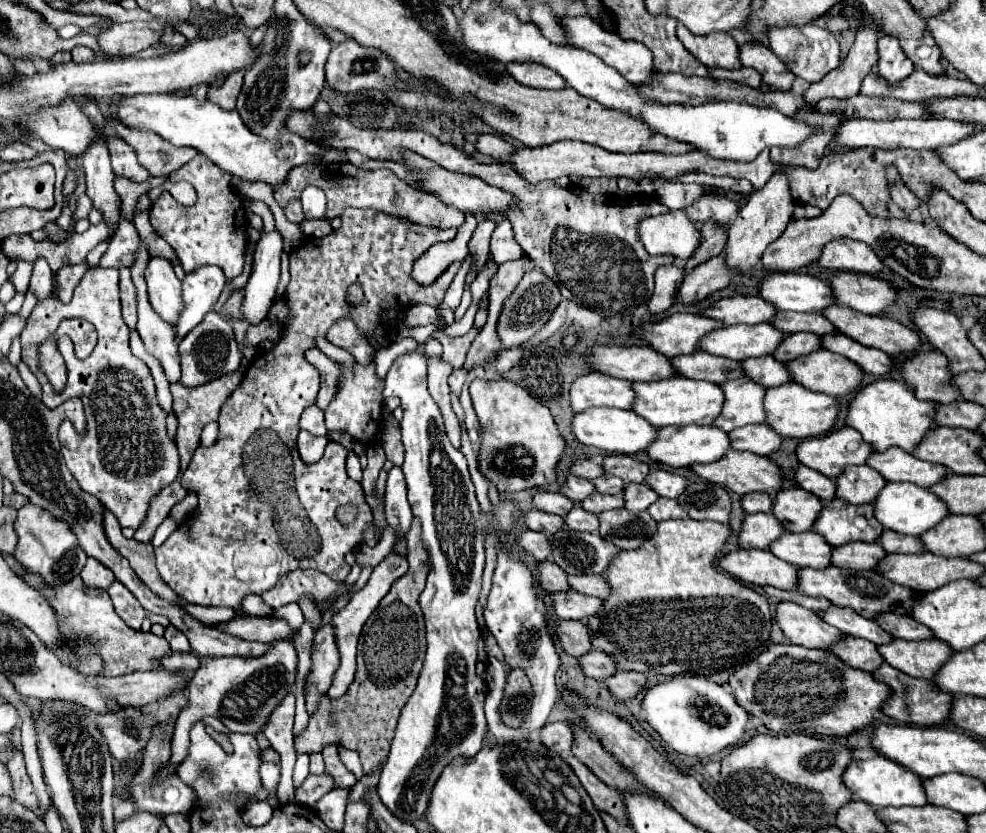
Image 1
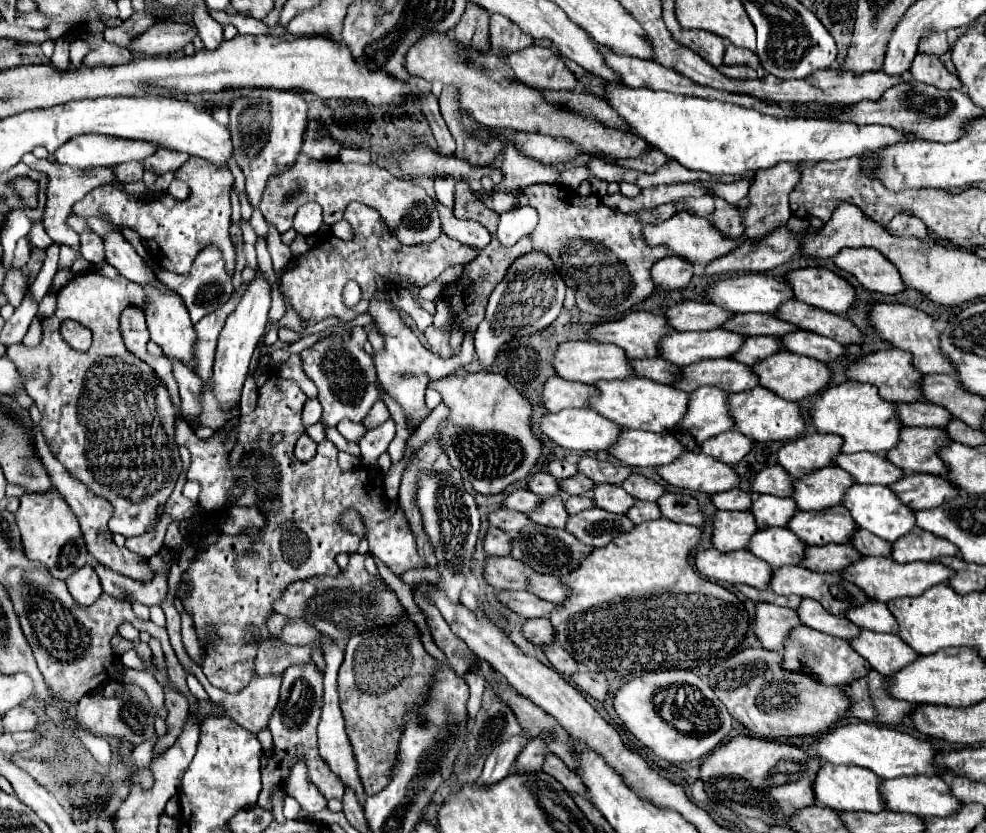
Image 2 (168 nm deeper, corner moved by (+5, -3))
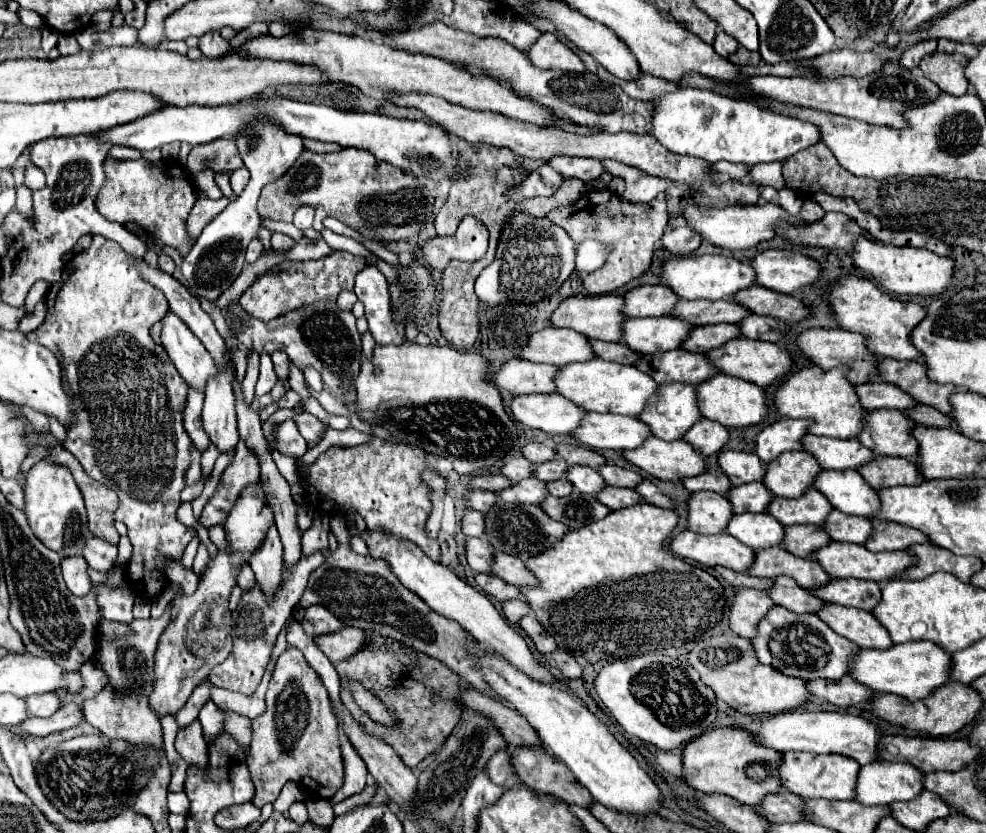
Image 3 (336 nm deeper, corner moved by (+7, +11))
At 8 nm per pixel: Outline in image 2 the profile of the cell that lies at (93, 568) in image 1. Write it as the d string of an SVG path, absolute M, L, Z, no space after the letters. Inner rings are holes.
M82 566L80 570L76 570L68 580L66 580L70 594L76 602L80 602L80 606L90 606L100 594L102 594L102 586L100 580L94 572L92 566Z

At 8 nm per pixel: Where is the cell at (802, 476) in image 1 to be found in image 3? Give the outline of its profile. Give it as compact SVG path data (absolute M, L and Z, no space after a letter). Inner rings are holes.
M720 452L720 468L732 480L734 486L764 480L764 462L756 454L746 452Z

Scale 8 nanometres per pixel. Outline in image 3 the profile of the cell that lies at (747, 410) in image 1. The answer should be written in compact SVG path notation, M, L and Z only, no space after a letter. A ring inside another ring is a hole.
M686 382L664 384L660 400L640 416L640 420L652 428L652 434L662 440L682 438L700 418L702 412L696 404L696 386Z

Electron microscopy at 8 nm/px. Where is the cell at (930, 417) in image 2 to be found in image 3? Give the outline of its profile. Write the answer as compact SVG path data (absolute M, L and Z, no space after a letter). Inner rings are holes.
M888 382L860 384L860 386L856 386L856 392L866 410L898 408L898 410L906 412L906 410L916 408L916 400L912 400L912 396L908 396L906 392L900 392L900 388L896 388Z

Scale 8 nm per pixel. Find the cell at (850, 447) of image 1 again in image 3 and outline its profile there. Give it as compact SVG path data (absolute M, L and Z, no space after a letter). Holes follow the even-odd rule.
M784 418L770 426L766 426L756 436L756 454L762 462L768 464L768 460L776 460L782 452L788 450L800 450L802 438L808 434L808 428L812 426L812 420L792 420Z

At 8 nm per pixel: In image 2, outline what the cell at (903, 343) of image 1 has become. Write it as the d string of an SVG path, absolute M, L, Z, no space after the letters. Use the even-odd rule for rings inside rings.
M798 300L784 302L778 308L776 318L794 324L800 330L808 330L808 332L832 338L840 344L852 344L852 342L862 340L862 332L850 320L840 318L840 316L826 312L826 310L814 308L814 306L808 306Z

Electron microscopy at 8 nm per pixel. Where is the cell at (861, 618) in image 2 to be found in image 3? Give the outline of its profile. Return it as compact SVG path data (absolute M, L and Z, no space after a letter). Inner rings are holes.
M832 578L832 584L824 588L812 590L814 596L822 598L828 604L852 606L866 612L872 612L880 604L880 586L870 580L856 580L856 578Z

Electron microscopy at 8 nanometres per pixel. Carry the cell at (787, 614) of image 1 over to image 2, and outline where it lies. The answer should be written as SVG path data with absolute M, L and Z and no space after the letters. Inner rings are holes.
M768 602L756 604L756 616L754 616L754 634L762 648L780 652L784 646L784 640L788 638L790 630L798 626L800 620L794 610L782 608Z

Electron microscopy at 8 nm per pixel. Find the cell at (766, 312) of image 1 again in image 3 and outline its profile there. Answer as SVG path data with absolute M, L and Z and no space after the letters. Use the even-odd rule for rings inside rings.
M664 284L632 288L630 292L626 292L624 298L626 298L624 314L628 314L630 318L668 316L668 314L672 314L674 306L680 302L678 294L672 292L672 288L668 288Z

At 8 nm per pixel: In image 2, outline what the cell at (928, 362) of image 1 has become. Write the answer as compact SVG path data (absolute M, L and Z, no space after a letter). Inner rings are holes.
M888 348L888 350L878 350L872 354L866 354L854 362L850 362L846 376L850 380L856 382L868 382L874 384L878 388L878 394L882 400L886 402L916 402L922 400L922 390L920 390L920 378L922 374L918 370L914 370L912 366L912 356L904 350L896 350L896 348Z

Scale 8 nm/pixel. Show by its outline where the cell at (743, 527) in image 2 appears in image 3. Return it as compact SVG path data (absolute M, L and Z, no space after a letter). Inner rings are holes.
M694 492L688 502L688 526L698 534L720 534L732 520L732 502L716 492Z

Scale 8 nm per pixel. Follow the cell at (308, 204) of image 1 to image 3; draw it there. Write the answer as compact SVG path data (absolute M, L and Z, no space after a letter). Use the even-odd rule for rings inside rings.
M300 206L294 214L294 226L300 230L306 230L306 228L312 228L312 222L314 222L314 208L312 206Z

